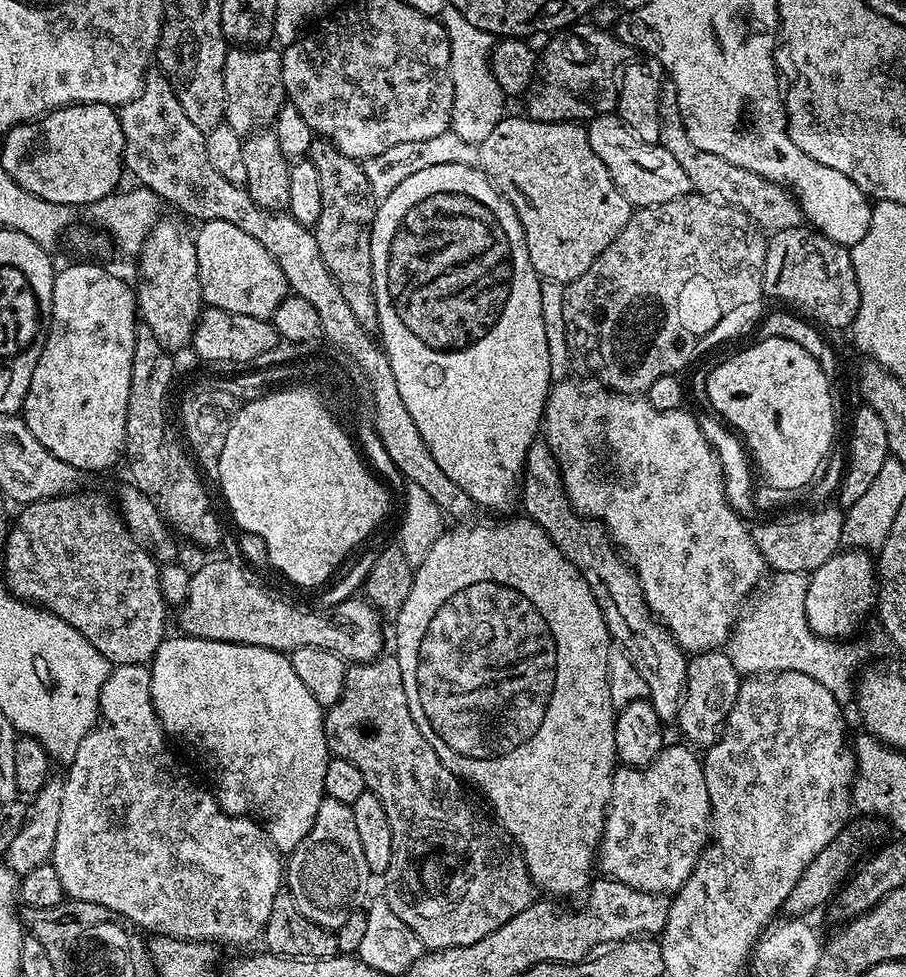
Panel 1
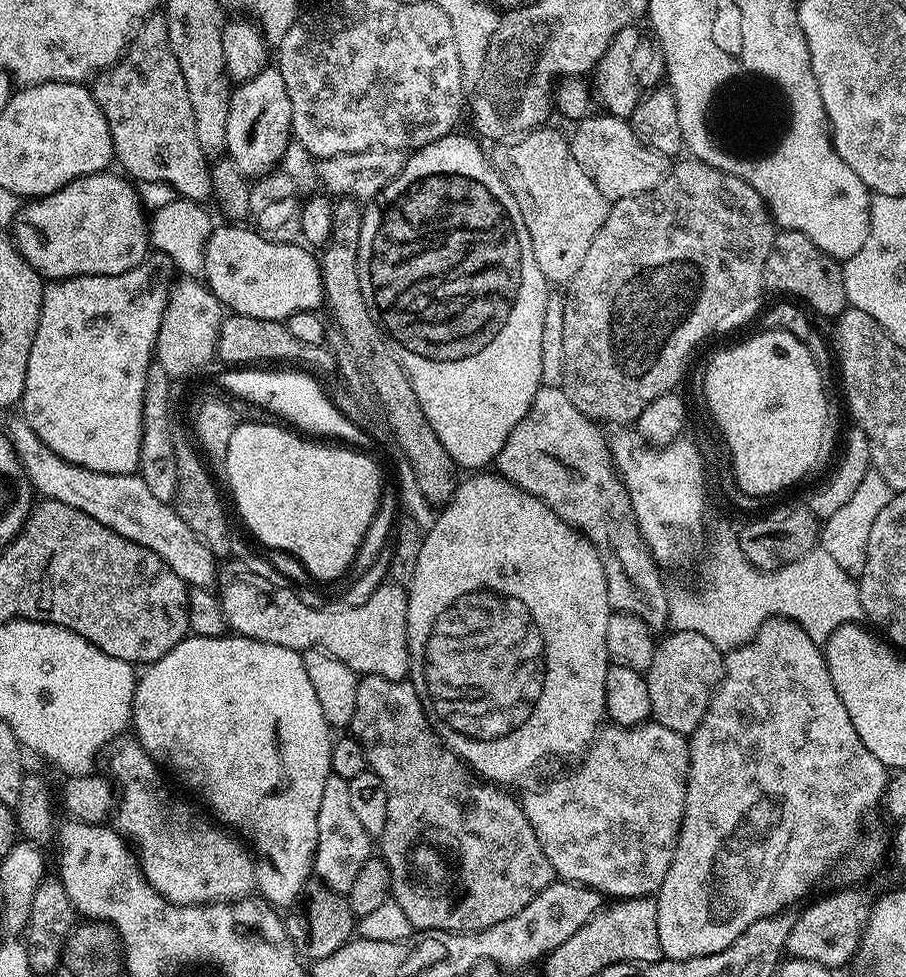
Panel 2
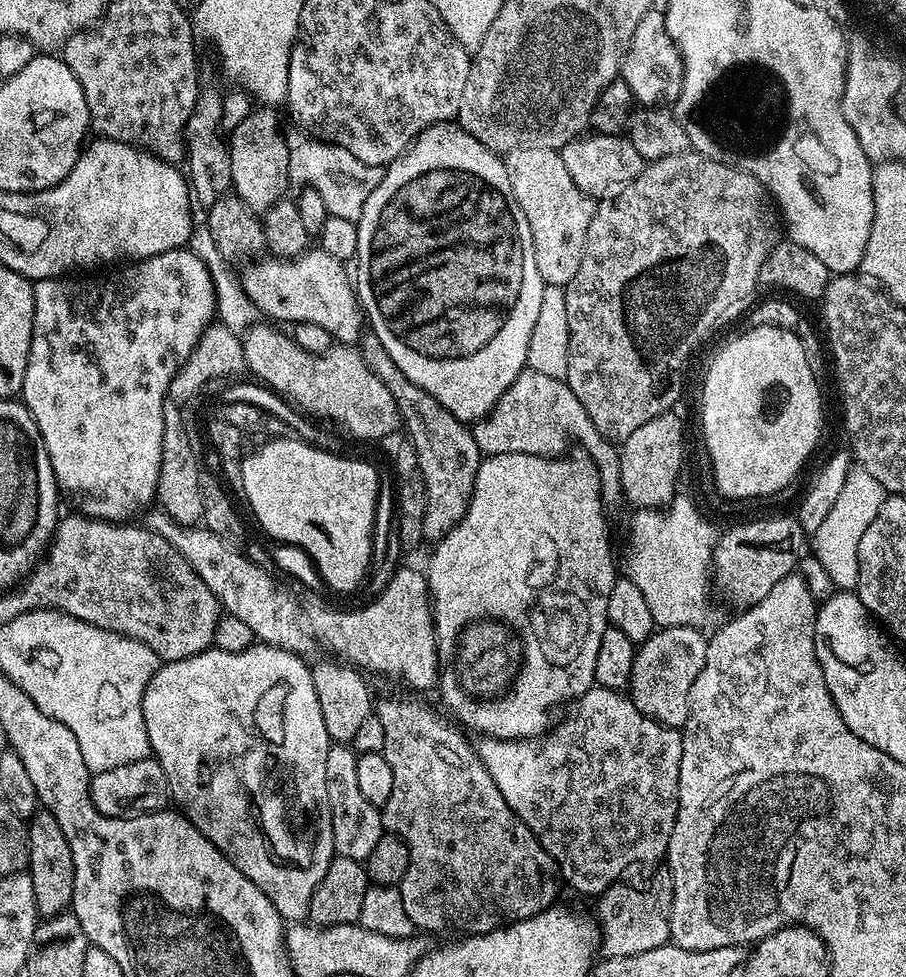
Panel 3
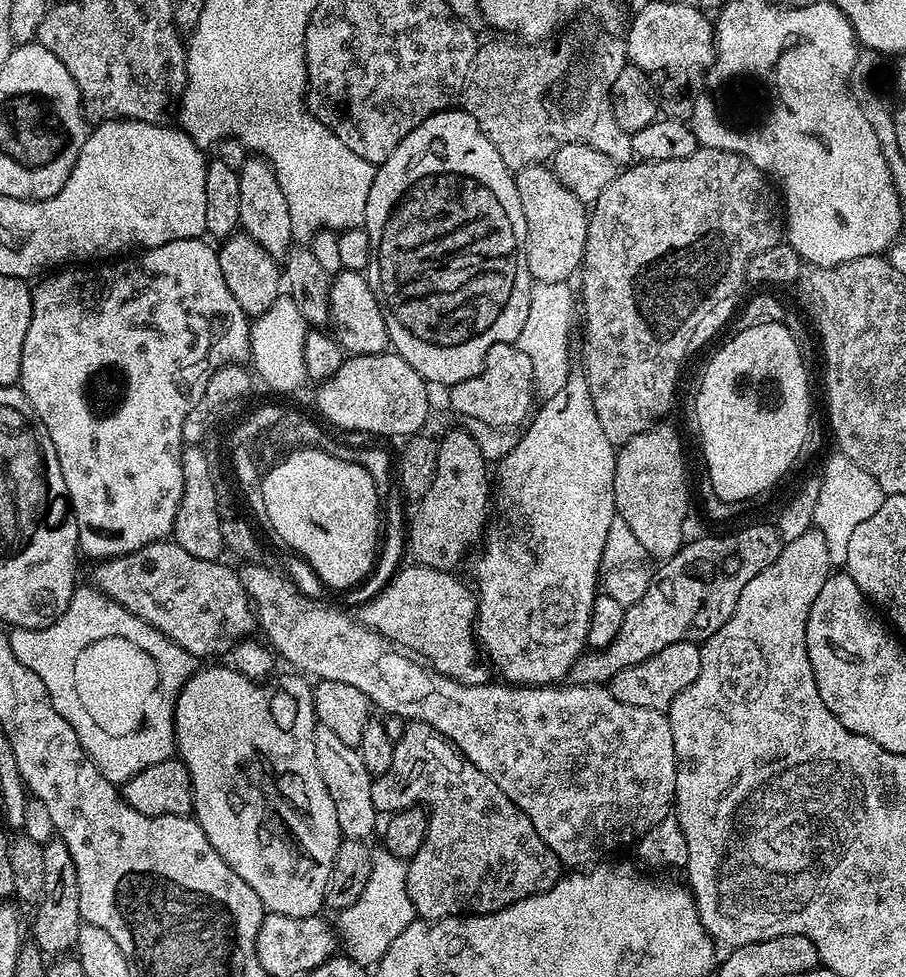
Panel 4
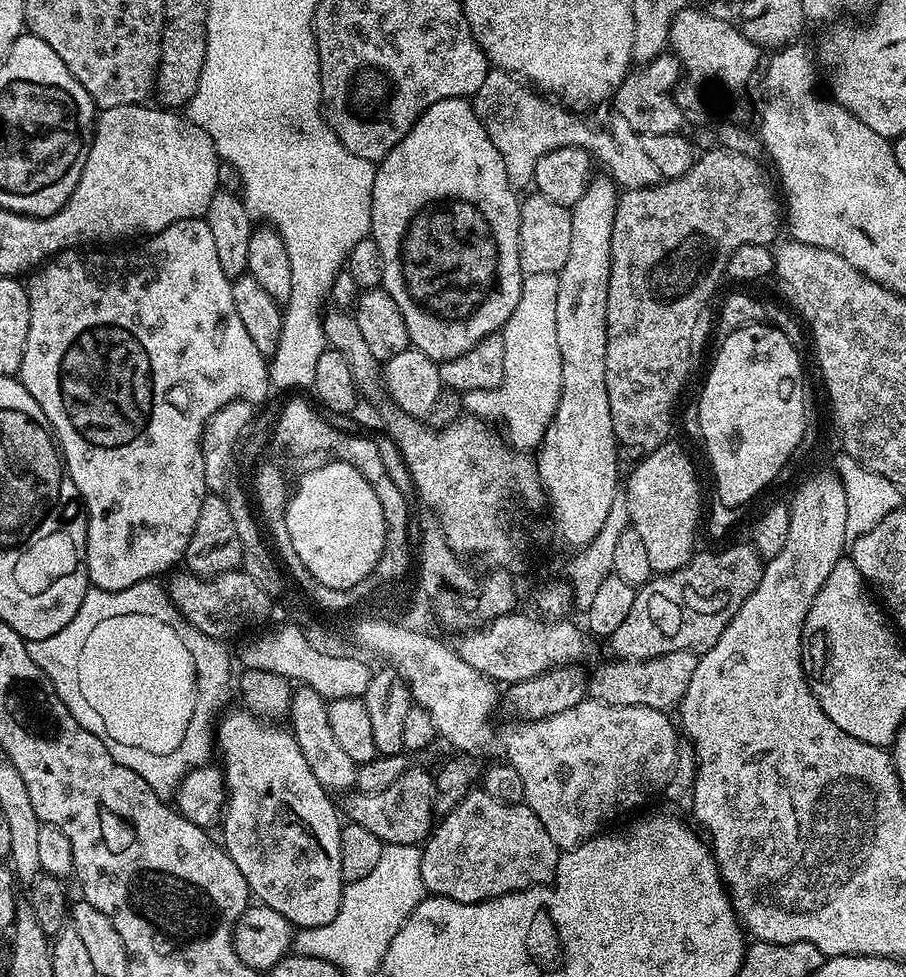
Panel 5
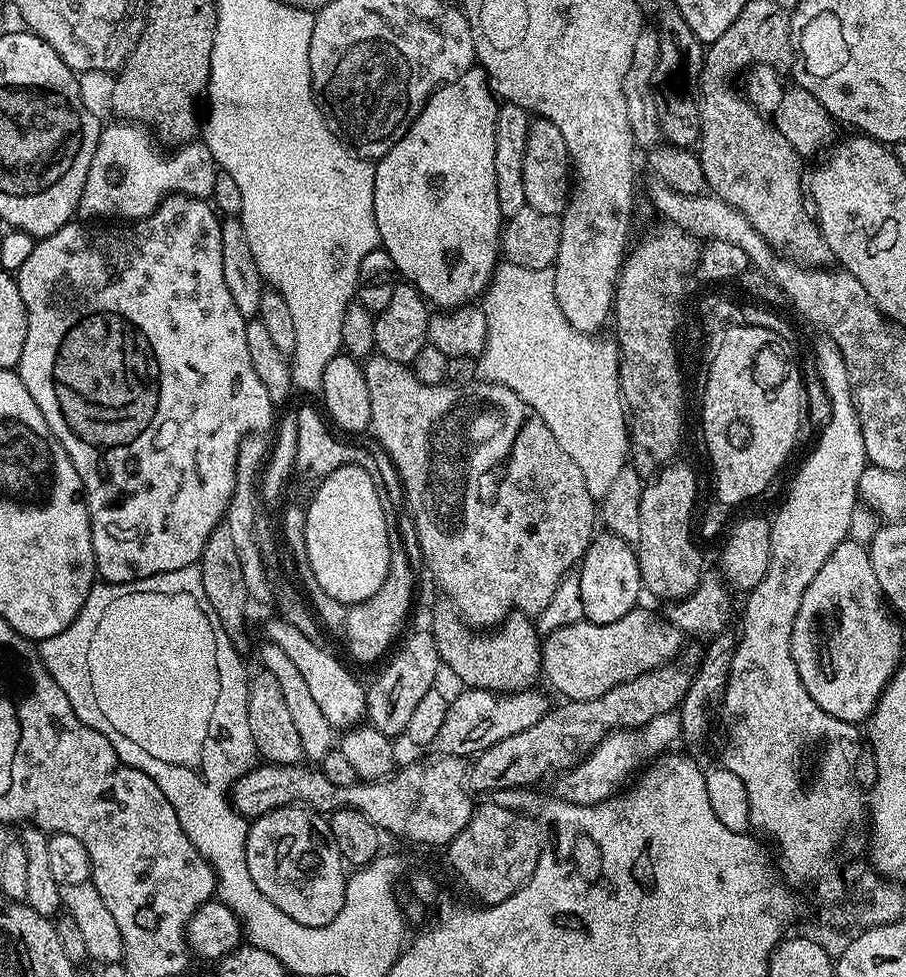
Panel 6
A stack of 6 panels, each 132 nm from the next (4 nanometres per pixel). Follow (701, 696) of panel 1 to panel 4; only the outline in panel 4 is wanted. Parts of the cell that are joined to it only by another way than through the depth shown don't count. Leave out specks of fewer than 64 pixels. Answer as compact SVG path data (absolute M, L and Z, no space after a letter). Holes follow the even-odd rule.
M691 640L674 642L674 646L658 650L658 654L646 658L646 662L622 670L610 682L614 698L618 698L618 702L626 702L626 706L642 706L646 710L664 712L672 705L674 698L678 698L678 694L682 694L694 678L698 678L702 670L700 649L701 645Z

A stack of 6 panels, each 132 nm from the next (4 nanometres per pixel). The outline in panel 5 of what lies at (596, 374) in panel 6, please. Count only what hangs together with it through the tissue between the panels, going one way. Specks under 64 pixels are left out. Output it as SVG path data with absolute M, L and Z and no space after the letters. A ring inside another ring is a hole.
M534 274L533 276L524 277L524 285L522 286L522 294L518 298L518 306L514 306L514 314L510 314L510 318L502 329L502 335L504 338L504 377L502 382L496 388L490 390L474 390L473 393L468 396L468 407L472 408L472 411L483 413L488 415L501 416L503 414L508 420L509 442L511 447L516 450L536 450L539 449L540 441L544 438L544 431L547 430L548 424L554 418L556 413L556 407L560 401L560 383L562 382L562 354L558 350L558 330L556 329L556 299L558 298L558 282L560 281L557 274Z

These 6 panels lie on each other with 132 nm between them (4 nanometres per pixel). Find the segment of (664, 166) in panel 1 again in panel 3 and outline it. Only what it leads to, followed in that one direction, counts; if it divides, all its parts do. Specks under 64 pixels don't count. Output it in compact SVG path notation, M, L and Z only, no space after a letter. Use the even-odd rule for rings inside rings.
M585 134L566 142L558 151L570 178L574 178L574 186L597 202L622 194L642 174L646 163L624 134Z

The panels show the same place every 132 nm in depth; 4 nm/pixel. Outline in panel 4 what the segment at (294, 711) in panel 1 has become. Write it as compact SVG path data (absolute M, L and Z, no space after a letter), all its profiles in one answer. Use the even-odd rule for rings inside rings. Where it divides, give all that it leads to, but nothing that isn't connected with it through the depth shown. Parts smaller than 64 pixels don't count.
M225 665L214 666L206 670L199 669L191 679L184 684L180 697L176 700L176 746L179 759L188 767L192 775L192 805L194 819L202 826L206 838L210 838L210 846L222 854L222 858L258 894L268 912L286 914L294 918L315 916L325 907L326 886L330 882L330 874L334 866L334 858L338 854L338 846L342 839L338 826L338 814L334 810L334 800L326 789L326 782L319 773L318 760L315 757L314 734L316 733L317 718L313 706L311 683L301 675L275 677L271 682L259 682L246 678L236 669Z

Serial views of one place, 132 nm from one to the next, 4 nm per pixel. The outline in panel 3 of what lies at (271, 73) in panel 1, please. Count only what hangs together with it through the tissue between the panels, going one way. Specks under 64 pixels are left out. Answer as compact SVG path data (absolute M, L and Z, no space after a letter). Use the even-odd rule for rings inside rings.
M257 107L248 117L242 119L228 140L232 192L257 214L270 211L276 203L285 199L287 192L284 191L290 188L288 140L280 133L280 120L272 112L275 111L271 107Z

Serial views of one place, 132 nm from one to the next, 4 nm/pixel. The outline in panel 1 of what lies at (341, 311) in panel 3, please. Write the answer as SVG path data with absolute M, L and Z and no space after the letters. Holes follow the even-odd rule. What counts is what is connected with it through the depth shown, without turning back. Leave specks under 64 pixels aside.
M205 220L195 229L198 278L204 304L210 308L226 310L230 314L250 314L250 318L269 319L274 310L290 295L286 274L274 258L258 242L230 222Z

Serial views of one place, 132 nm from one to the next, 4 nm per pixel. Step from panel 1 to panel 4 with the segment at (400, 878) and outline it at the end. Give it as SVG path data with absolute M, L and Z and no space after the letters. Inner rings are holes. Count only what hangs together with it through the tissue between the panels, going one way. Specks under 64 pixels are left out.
M420 720L405 727L400 740L395 741L394 762L386 774L375 777L372 797L377 813L393 814L404 808L419 806L428 815L425 842L408 864L408 893L417 917L426 921L447 916L481 916L502 910L528 896L543 896L557 884L562 875L560 859L538 838L534 822L518 810L502 790L478 766L465 760L442 734Z

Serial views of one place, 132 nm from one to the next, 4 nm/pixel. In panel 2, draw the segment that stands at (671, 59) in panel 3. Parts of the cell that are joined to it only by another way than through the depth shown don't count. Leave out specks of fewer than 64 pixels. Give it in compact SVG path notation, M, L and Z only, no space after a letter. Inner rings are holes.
M640 26L623 28L614 38L614 42L610 42L607 54L594 69L594 96L607 115L631 117L642 93L651 89L659 81L656 80L659 76L665 75L664 53L661 52L659 43L645 32Z

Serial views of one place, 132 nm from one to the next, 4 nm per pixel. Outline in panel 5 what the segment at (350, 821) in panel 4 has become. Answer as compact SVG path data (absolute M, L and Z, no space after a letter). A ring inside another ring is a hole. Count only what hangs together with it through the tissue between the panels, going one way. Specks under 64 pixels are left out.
M300 686L293 691L292 705L288 711L290 731L306 763L310 766L311 773L317 778L324 789L329 793L347 793L356 788L357 765L342 751L342 746L334 739L334 730L330 730L330 718L328 717L328 701L318 695L314 689Z

